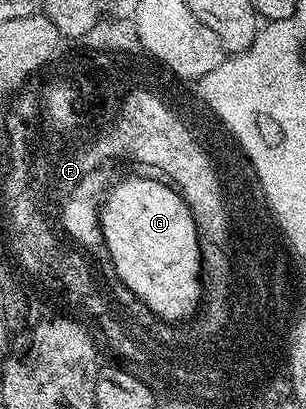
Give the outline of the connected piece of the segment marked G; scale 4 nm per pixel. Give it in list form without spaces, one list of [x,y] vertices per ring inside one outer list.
[[[137,174],[118,183],[111,185],[99,206],[101,233],[115,279],[128,287],[159,319],[191,320],[205,295],[200,232],[191,209],[180,192],[163,179]]]

